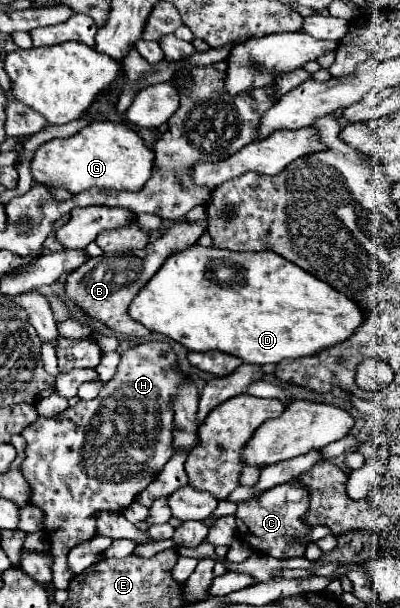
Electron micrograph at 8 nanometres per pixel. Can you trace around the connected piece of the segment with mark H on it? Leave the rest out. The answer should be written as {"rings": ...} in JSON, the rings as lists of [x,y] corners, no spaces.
{"rings":[[[149,341],[129,347],[121,353],[117,375],[101,389],[95,399],[79,399],[77,405],[67,407],[53,419],[39,417],[21,433],[27,441],[21,471],[31,485],[31,503],[45,513],[45,531],[51,539],[49,551],[55,555],[51,569],[57,589],[67,591],[73,577],[67,567],[67,553],[75,545],[95,535],[95,513],[119,513],[129,507],[173,457],[173,401],[181,383],[187,383],[187,377],[175,369],[175,363],[177,355],[165,341]]]}

